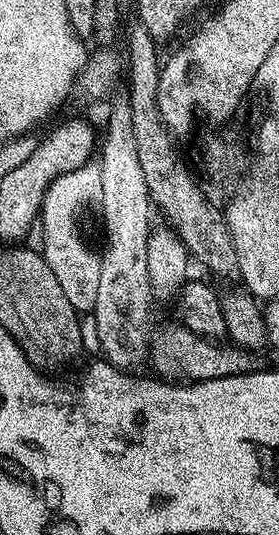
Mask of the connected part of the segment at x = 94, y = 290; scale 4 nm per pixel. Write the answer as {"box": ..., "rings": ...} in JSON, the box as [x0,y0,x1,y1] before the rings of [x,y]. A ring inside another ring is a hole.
{"box":[39,166,101,314],"rings":[[[81,166],[73,170],[70,175],[63,174],[55,179],[47,178],[43,205],[39,215],[39,228],[41,226],[42,244],[39,251],[50,267],[51,272],[59,281],[73,309],[79,314],[92,313],[96,303],[96,295],[99,294],[99,270],[101,269],[100,255],[95,251],[89,252],[82,241],[81,232],[77,224],[87,204],[100,199],[101,185],[94,177],[92,167]],[[93,174],[93,178],[91,177]]]}

